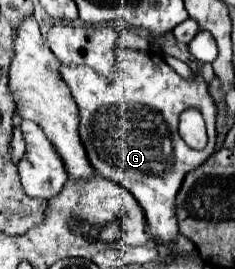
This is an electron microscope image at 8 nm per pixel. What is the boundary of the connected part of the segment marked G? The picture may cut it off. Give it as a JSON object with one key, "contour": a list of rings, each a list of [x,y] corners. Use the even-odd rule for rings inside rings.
{"contour":[[[117,49],[117,73],[113,81],[95,75],[89,67],[63,67],[61,77],[71,87],[79,107],[79,135],[85,145],[91,165],[127,191],[133,193],[143,207],[149,233],[155,243],[171,243],[177,229],[175,195],[185,175],[203,165],[215,151],[217,139],[217,107],[209,95],[201,75],[195,79],[179,77],[161,55]],[[187,109],[197,109],[205,123],[209,143],[205,149],[191,149],[179,135],[179,115]]]}

